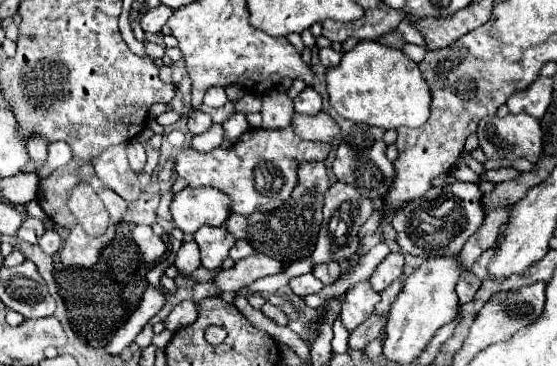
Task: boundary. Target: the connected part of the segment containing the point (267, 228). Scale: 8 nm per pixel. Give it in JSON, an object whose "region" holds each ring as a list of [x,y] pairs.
{"region":[[[305,163],[299,167],[299,181],[291,193],[291,199],[283,203],[281,209],[273,213],[253,213],[253,215],[237,215],[233,213],[225,227],[233,231],[237,239],[245,239],[257,253],[269,255],[273,259],[281,259],[285,267],[295,261],[311,257],[317,241],[317,233],[323,221],[321,207],[323,207],[323,193],[329,189],[329,177],[323,163]]]}

